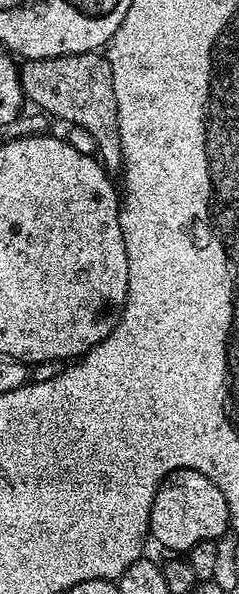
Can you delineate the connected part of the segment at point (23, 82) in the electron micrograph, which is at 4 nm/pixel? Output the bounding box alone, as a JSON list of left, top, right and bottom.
[18,51,122,172]

